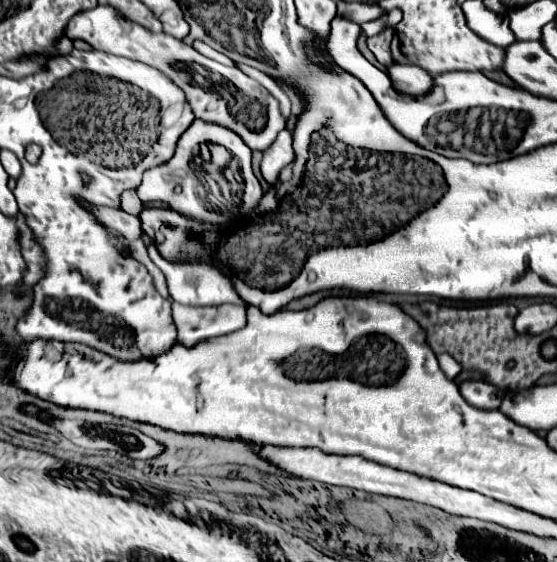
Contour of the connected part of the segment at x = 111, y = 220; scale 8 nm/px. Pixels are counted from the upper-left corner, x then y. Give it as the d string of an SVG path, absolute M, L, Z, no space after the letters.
M85 204L87 208L93 210L93 214L109 228L117 230L119 234L123 234L127 240L139 240L143 230L139 224L139 216L131 216L123 210L115 210L115 208L105 208L105 206L91 206Z

